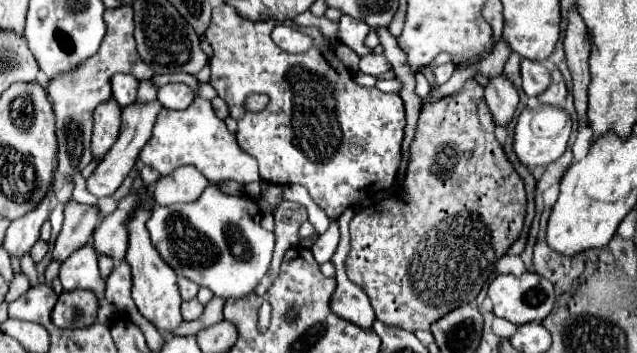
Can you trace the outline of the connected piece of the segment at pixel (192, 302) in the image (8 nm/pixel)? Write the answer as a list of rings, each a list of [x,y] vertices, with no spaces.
[[[194,297],[194,299],[188,299],[188,301],[182,301],[182,317],[184,319],[198,319],[204,311],[204,305],[200,305],[200,301]]]

